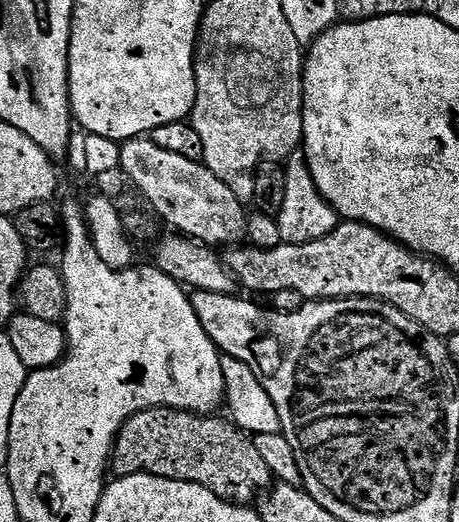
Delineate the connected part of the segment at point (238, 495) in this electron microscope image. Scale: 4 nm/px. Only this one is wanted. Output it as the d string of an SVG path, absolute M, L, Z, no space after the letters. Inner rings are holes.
M154 407L139 411L119 431L111 451L110 470L116 476L145 473L153 477L169 477L169 481L196 483L227 503L251 505L272 486L273 476L265 465L254 438L237 427L230 418L218 419L215 413L196 415L194 411L178 411L172 407Z

